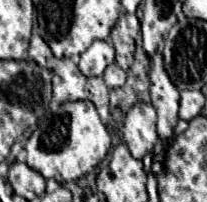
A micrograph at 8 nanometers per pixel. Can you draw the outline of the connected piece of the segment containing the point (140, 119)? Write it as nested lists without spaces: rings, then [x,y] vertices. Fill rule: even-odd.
[[[135,103],[129,109],[123,125],[123,139],[129,153],[135,159],[143,159],[157,145],[159,137],[155,131],[155,123],[157,123],[157,113],[153,105]]]

